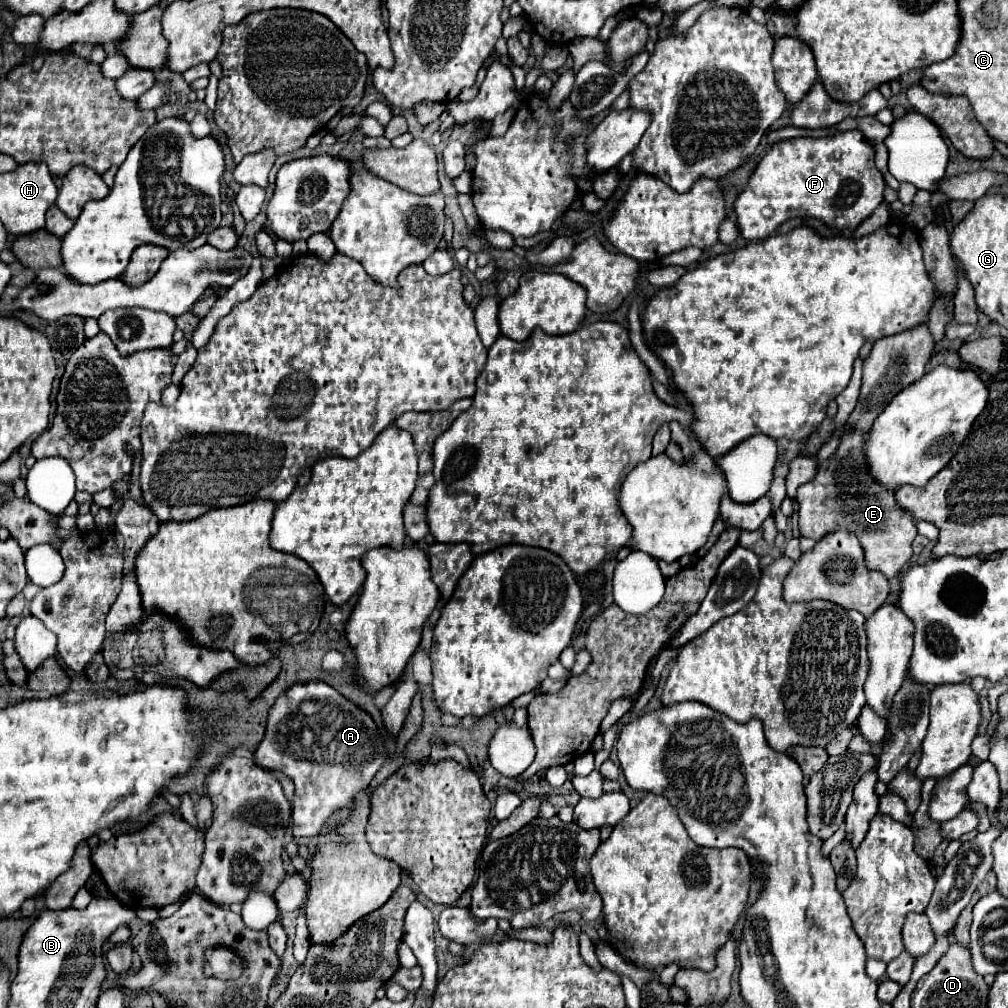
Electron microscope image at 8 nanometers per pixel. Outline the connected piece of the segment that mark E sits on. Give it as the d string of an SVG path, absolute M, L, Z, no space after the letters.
M915 327L913 331L903 331L889 339L879 339L873 345L871 355L863 363L863 387L859 401L843 425L837 451L817 467L811 481L797 489L799 501L799 533L813 541L823 539L833 531L855 533L865 547L865 563L869 567L895 579L909 563L913 549L911 543L917 537L917 527L913 515L907 509L897 507L895 491L877 483L871 475L865 457L865 435L871 431L873 421L889 405L889 401L903 391L907 385L919 381L925 375L925 365L933 355L933 339L925 327Z

